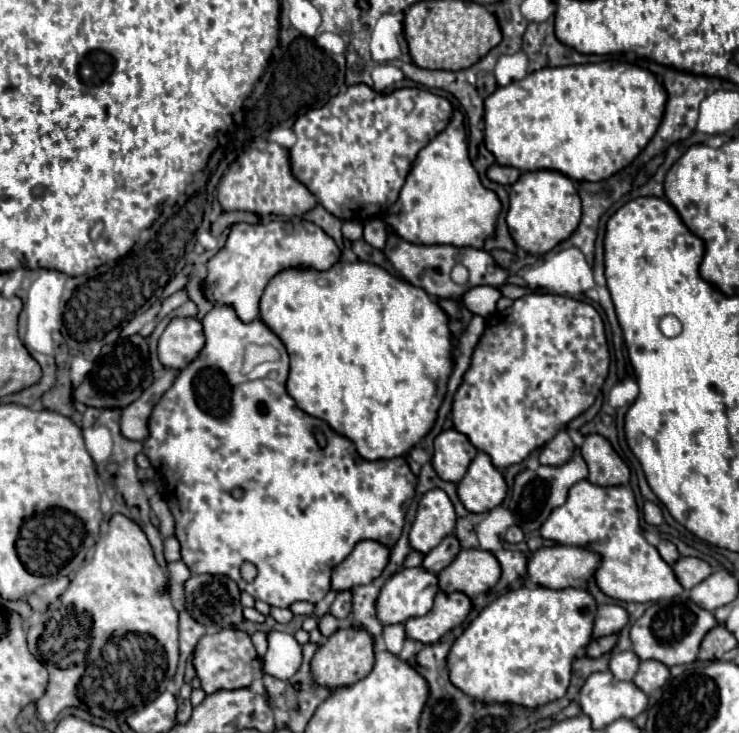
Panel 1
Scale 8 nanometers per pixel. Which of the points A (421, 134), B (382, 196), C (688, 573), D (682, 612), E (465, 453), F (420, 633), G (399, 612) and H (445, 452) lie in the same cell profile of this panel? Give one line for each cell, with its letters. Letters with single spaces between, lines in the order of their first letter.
A B
C
D
E H
F
G

